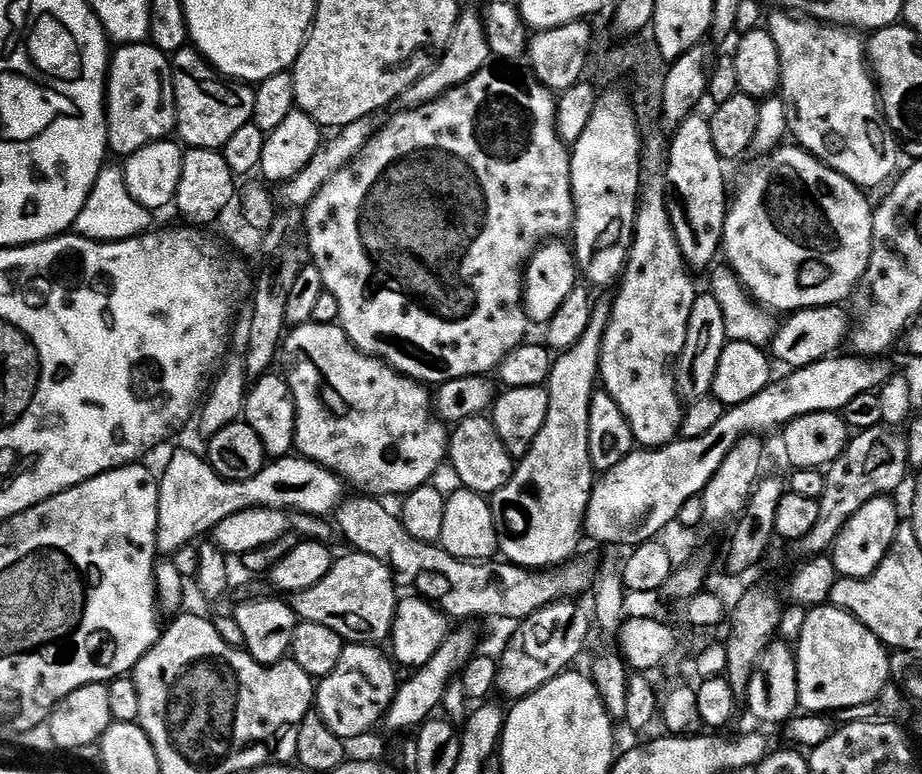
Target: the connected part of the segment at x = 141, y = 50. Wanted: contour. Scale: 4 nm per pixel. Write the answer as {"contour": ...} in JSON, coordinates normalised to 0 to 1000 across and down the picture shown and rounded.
{"contour":[[[164,54],[127,61],[119,72],[115,143],[117,190],[130,204],[144,202],[168,181],[185,177],[193,160],[185,76]]]}

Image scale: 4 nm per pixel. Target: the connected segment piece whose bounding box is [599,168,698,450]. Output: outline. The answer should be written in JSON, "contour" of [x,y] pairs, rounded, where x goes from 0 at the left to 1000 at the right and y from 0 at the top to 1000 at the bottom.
{"contour":[[[711,217],[705,222],[700,221],[688,291],[688,309],[681,322],[681,340],[678,341],[671,363],[672,379],[668,382],[668,394],[663,394],[662,398],[659,424],[655,429],[651,453],[650,490],[653,492],[654,505],[659,506],[662,514],[670,519],[675,535],[679,535],[685,552],[687,570],[703,581],[718,579],[734,567],[738,545],[742,540],[740,513],[733,505],[733,481],[725,481],[725,475],[733,475],[735,461],[744,447],[748,401],[757,381],[755,367],[751,363],[752,353],[731,307],[729,274],[725,269],[723,252],[726,253],[721,224]]]}

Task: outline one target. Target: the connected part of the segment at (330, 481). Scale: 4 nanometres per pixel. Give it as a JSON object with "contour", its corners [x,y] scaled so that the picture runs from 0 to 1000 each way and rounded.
{"contour":[[[191,584],[182,606],[171,620],[171,685],[169,695],[175,714],[189,716],[200,708],[217,686],[229,689],[245,669],[255,661],[281,652],[284,656],[302,656],[332,661],[338,667],[356,667],[372,652],[375,645],[375,625],[348,599],[332,594],[324,587],[313,587],[287,598],[275,620],[248,623],[232,609],[225,593],[211,589],[208,584]]]}

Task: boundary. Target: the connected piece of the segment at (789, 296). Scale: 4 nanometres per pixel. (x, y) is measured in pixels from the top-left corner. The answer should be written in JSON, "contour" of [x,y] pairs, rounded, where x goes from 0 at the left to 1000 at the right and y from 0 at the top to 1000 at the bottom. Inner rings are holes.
{"contour":[[[847,189],[838,191],[829,202],[811,224],[807,227],[807,234],[803,238],[803,244],[797,244],[792,258],[785,282],[785,309],[783,311],[783,331],[786,331],[787,341],[797,351],[799,360],[806,368],[807,376],[819,389],[821,394],[833,401],[858,406],[864,401],[875,401],[877,398],[897,398],[899,395],[911,395],[915,386],[923,384],[927,379],[934,359],[941,348],[944,328],[946,327],[946,276],[948,273],[947,260],[941,260],[938,249],[922,230],[909,225],[905,218],[896,216],[890,207],[885,205],[880,196],[872,195],[867,189]]]}

